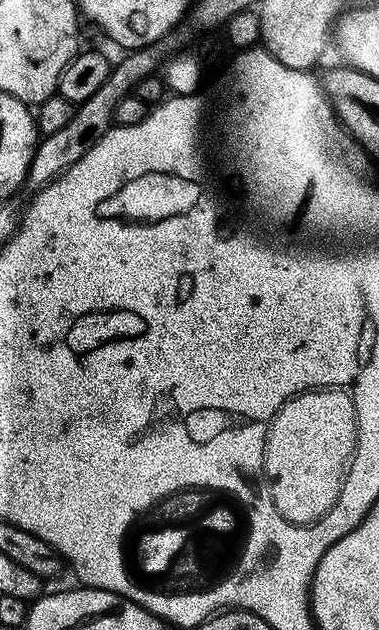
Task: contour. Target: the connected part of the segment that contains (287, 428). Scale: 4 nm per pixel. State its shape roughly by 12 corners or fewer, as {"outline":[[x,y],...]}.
{"outline":[[316,388],[275,413],[285,522],[312,526],[351,474],[350,393]]}

